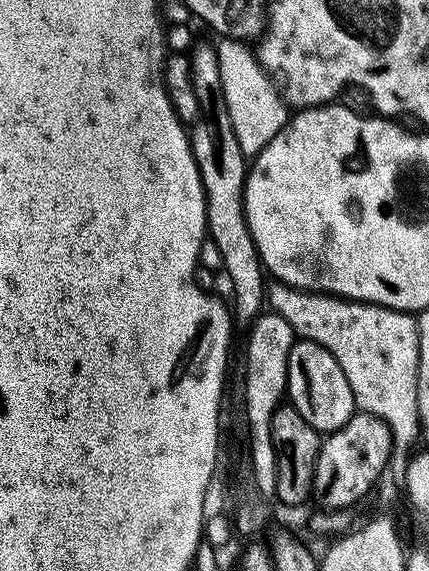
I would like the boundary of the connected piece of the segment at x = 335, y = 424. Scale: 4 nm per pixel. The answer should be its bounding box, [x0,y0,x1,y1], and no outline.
[287,340,357,435]

